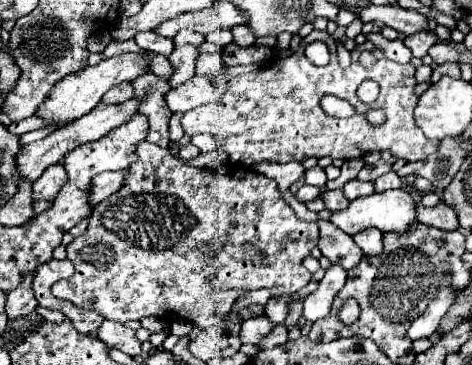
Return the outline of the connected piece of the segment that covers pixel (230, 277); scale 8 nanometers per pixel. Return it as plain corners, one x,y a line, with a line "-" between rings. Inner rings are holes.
143,141
137,147
137,161
127,167
123,187
117,193
113,193
111,197
107,197
105,201
101,201
99,205
93,207
87,231
83,235
75,237
67,245
67,257
69,257
69,261
73,261
75,273
73,273
71,279
55,283
51,287
51,293
57,299
73,303
75,307
93,309
93,311
101,313
105,319
119,321
119,323
125,323
125,321
131,321
131,319
139,321
147,315
153,315
153,317
169,317
169,319
163,319
163,321
191,321
193,325
197,325
201,329
207,329
211,325
217,325
217,323
229,319
233,303
247,291
273,289
271,297
281,297
281,295
293,295
301,287
305,287
311,279
311,273
303,267
303,259
307,255
311,255
313,247
317,247
317,239
319,239
317,223
307,223
307,221
297,219
295,211
285,203
285,199
281,197
281,191
279,191
279,187
273,179
269,179
269,177
265,177
257,171
243,169
243,167
225,167
225,169
191,167
191,165
185,165
179,159
175,159
169,149
163,149
163,147
157,147
153,143

